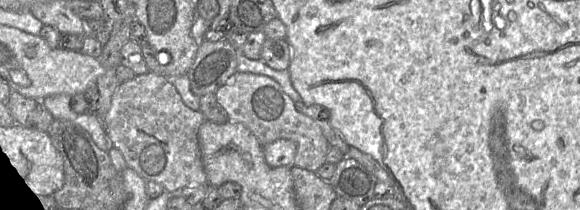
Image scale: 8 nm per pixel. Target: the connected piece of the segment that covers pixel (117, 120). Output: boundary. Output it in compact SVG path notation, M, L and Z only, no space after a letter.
M148 71L119 83L104 117L104 129L112 146L122 153L128 167L146 181L160 183L169 193L178 194L182 188L208 184L198 142L199 128L205 120L200 110L192 110L183 103L172 80Z

